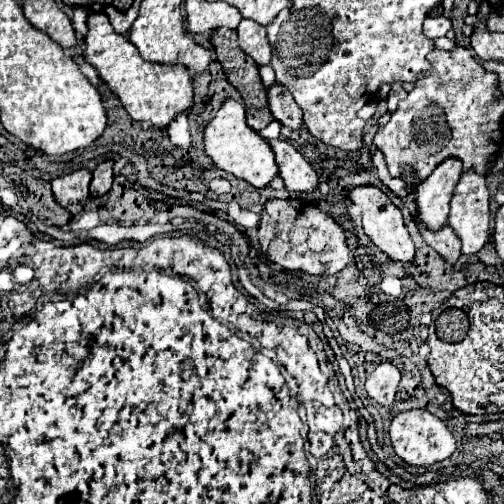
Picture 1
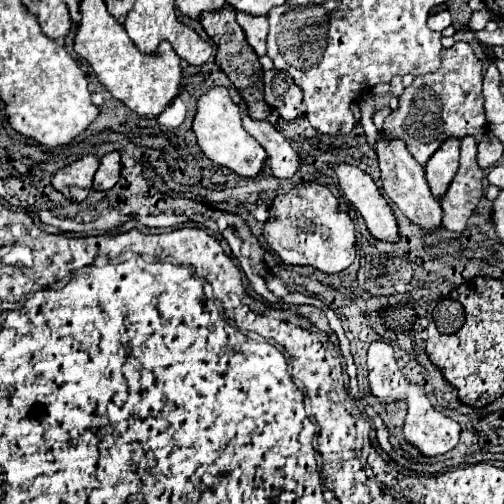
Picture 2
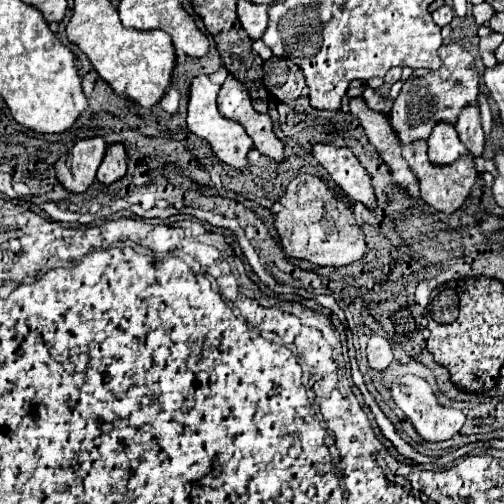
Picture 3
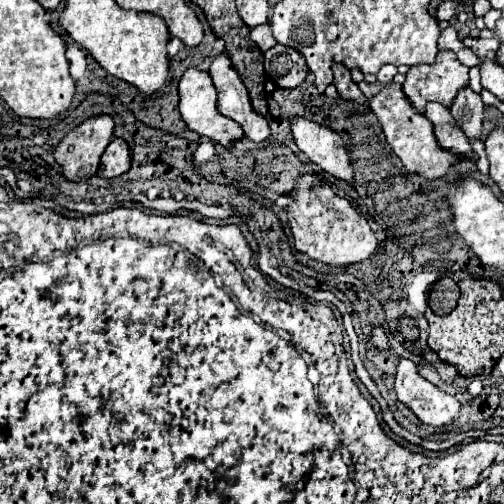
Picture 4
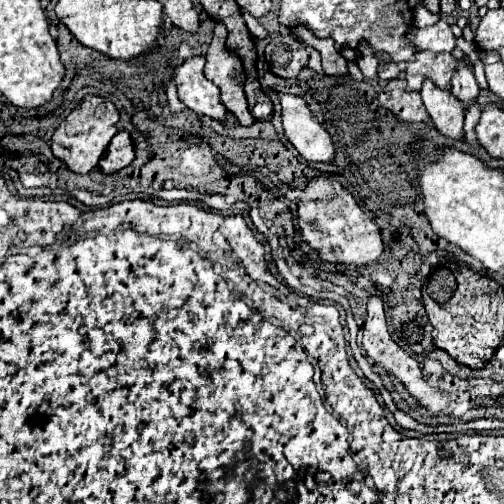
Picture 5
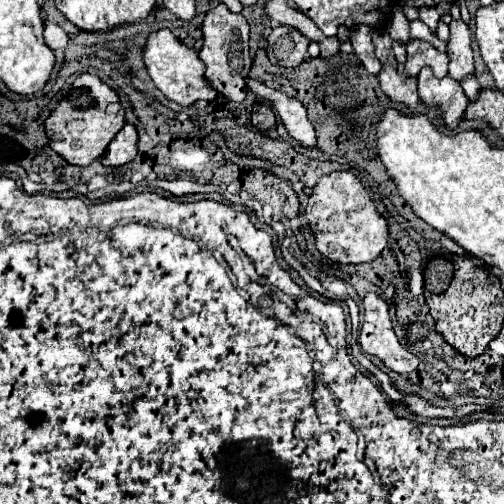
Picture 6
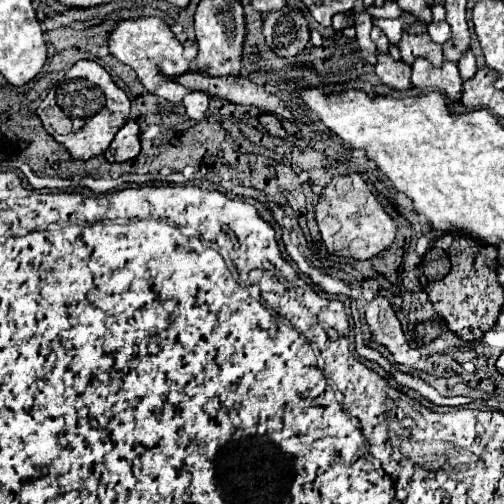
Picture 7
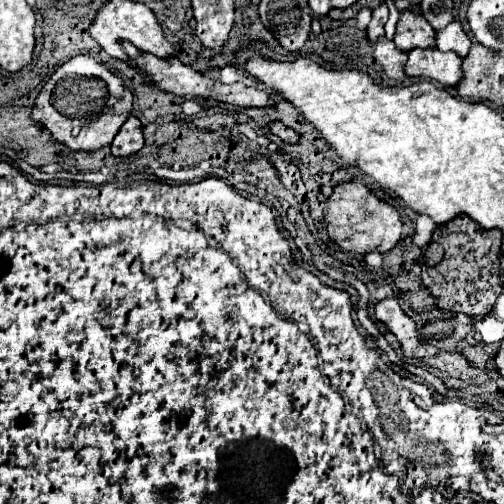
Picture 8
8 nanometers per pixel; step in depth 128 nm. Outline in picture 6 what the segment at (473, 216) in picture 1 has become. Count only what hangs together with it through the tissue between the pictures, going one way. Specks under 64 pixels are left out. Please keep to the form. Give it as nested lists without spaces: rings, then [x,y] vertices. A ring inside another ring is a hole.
[[[464,20],[450,22],[450,40],[448,40],[446,54],[450,56],[450,72],[448,74],[454,80],[462,80],[466,74],[474,72],[470,26]],[[384,64],[380,74],[380,88],[382,92],[394,100],[394,102],[402,102],[408,106],[416,106],[418,104],[418,92],[416,92],[416,78],[410,78],[406,74],[400,74],[394,66]]]

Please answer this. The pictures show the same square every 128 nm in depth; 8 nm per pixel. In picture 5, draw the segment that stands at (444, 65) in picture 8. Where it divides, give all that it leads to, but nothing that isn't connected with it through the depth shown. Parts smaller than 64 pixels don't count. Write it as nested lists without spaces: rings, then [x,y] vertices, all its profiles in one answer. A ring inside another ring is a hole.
[[[426,80],[420,90],[422,102],[430,114],[430,120],[434,122],[440,134],[452,140],[462,138],[464,136],[464,130],[462,130],[464,108],[460,108],[460,100],[456,100],[456,96],[452,96],[450,90],[436,88],[430,82],[432,80]]]

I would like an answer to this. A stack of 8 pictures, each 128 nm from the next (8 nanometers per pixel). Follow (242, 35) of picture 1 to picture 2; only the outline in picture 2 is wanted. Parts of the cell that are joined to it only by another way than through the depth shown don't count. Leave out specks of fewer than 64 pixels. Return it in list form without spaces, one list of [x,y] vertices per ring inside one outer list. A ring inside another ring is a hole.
[[[238,12],[236,20],[242,26],[242,30],[246,32],[246,40],[254,48],[254,52],[258,56],[266,54],[266,34],[268,34],[266,16],[262,18],[262,16],[248,16],[246,12]]]

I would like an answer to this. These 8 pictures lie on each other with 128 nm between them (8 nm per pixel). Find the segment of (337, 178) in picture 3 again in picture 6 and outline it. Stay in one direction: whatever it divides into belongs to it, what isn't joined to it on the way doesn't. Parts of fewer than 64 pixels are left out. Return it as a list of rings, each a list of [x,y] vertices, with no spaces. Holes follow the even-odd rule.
[[[248,78],[246,80],[248,90],[264,104],[268,104],[276,114],[280,114],[288,134],[292,134],[294,140],[298,140],[304,146],[316,146],[316,132],[306,116],[306,108],[292,96],[286,96],[284,92],[272,90],[266,84]]]

